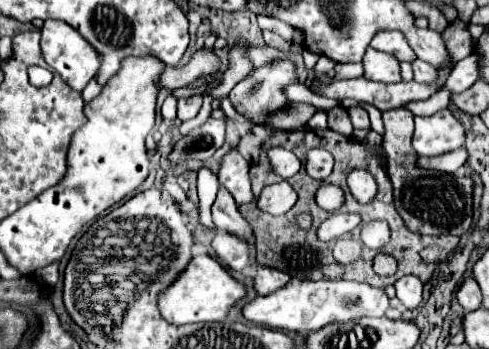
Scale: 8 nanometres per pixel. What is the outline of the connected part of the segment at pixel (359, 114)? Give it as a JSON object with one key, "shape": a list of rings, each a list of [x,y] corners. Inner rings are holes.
{"shape":[[[363,106],[349,108],[349,114],[351,114],[351,121],[355,129],[368,129],[370,124],[369,114]]]}

